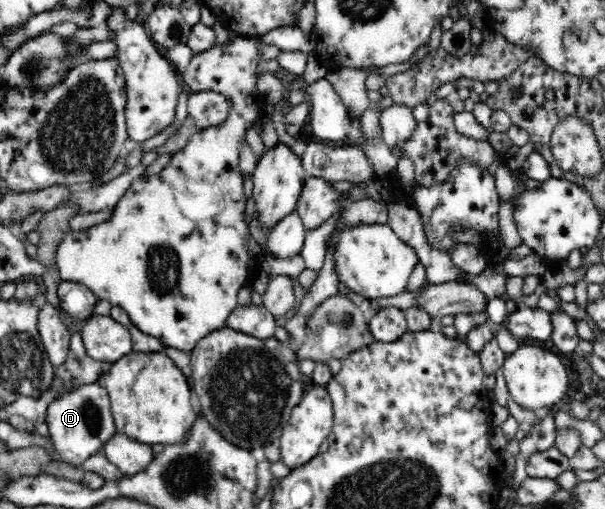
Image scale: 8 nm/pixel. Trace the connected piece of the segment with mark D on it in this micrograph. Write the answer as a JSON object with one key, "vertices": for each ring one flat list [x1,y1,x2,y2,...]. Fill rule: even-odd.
{"vertices":[[96,382,77,387,77,391,65,393,53,401,47,409,45,421,58,460,71,467,78,467,87,461,116,434,108,393]]}

